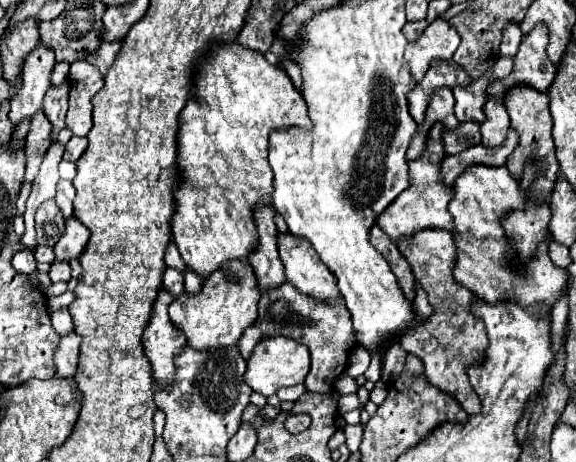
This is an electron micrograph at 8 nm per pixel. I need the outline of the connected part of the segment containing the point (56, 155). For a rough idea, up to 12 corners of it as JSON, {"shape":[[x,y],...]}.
{"shape":[[54,142],[44,156],[24,212],[22,246],[38,246],[34,214],[56,194],[64,146]]}

